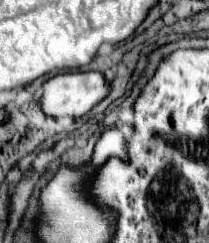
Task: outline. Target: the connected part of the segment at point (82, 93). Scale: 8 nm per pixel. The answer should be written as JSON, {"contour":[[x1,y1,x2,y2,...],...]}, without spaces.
{"contour":[[101,72,59,74,43,84,43,112,49,116,85,116,109,94,109,82]]}

